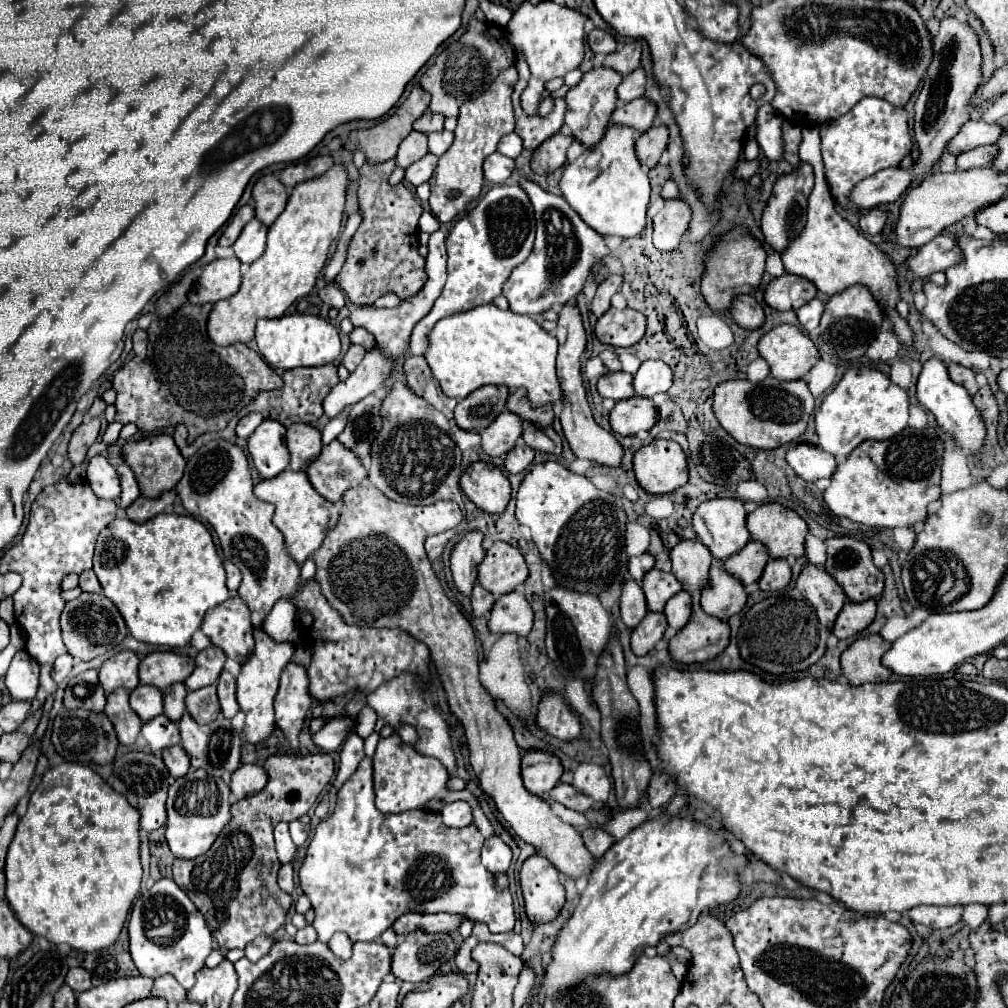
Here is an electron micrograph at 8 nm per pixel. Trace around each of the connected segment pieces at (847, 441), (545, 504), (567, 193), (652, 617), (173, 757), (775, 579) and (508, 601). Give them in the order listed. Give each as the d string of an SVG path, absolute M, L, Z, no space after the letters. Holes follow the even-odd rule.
M850 367L832 393L820 405L814 417L820 447L836 457L848 457L862 441L888 439L900 433L908 423L908 395L894 385L882 371L870 367Z
M546 461L532 467L524 477L516 495L516 519L532 531L532 541L536 543L544 563L550 567L552 577L564 589L576 589L578 593L602 593L612 585L622 585L628 573L628 557L624 551L624 531L626 513L618 507L612 493L600 491L584 475L574 475L560 463Z
M624 125L608 127L604 139L594 147L584 151L574 163L570 163L560 179L562 197L568 205L600 235L636 237L646 225L646 207L650 201L650 183L644 167L640 165L636 151L636 131ZM592 153L598 153L600 163L590 163Z
M652 613L640 621L636 629L632 629L632 651L634 655L646 655L648 651L654 649L654 645L664 637L668 623L662 613Z
M180 745L176 747L168 747L162 751L162 759L170 771L172 777L184 777L188 767L190 767L190 761L188 761L188 755L184 753L184 749Z
M770 559L758 581L762 591L780 591L790 583L790 565L786 559Z
M518 591L502 595L494 607L488 621L492 633L514 633L516 637L526 637L532 629L534 613L526 597Z

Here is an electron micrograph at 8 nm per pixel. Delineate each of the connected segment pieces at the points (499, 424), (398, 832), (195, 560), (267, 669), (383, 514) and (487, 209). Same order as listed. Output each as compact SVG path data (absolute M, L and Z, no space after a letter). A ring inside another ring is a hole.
M500 413L500 417L496 417L496 421L492 421L492 425L482 433L482 449L490 457L500 457L512 451L522 435L522 425L524 423L514 413Z
M364 757L354 775L340 787L338 805L334 813L330 813L318 823L302 867L298 871L300 885L316 911L316 919L312 921L312 925L318 931L318 941L328 943L336 931L346 933L352 941L378 941L380 935L402 913L408 911L464 913L472 921L486 923L492 933L512 931L516 923L512 895L508 889L498 891L494 875L490 875L480 863L482 845L484 837L474 825L468 825L464 829L450 829L440 821L440 813L406 811L400 815L382 815L374 805L372 759ZM420 861L420 875L416 883L410 885L408 877Z
M164 513L138 525L126 517L114 519L96 541L94 573L102 585L104 595L118 607L120 615L124 617L132 637L152 645L184 647L192 633L200 629L204 615L230 599L226 573L216 553L212 535L200 521L188 515Z
M262 629L254 631L254 653L248 657L248 661L242 665L240 675L236 679L238 687L236 687L236 699L240 709L246 713L246 725L242 729L242 737L248 743L262 743L266 741L274 729L276 729L276 719L274 719L274 697L278 693L278 683L280 683L280 673L282 669L290 663L292 653L296 651L294 645L288 643L278 643L272 641L272 637L268 637L268 633L264 633Z
M354 487L342 497L342 515L314 553L316 581L348 625L398 627L420 639L430 649L430 659L444 685L448 705L462 723L470 747L470 765L502 817L514 833L534 845L560 873L578 879L590 873L596 859L582 843L580 833L552 813L550 805L530 793L520 777L520 747L506 717L496 709L490 693L478 679L476 635L468 619L446 597L426 557L424 541L430 535L454 529L462 511L454 501L438 501L428 507L396 503L372 487Z
M494 185L478 201L478 205L452 227L446 237L448 281L432 311L416 323L410 341L410 355L422 355L424 349L428 349L426 335L432 331L436 321L484 303L492 303L492 299L500 295L502 285L510 277L512 269L528 259L534 245L534 233L534 209L520 185Z

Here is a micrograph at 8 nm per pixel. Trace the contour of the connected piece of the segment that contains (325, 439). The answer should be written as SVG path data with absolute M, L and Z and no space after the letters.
M334 417L334 419L330 419L328 425L326 425L324 431L322 431L322 443L328 445L330 441L334 441L336 435L344 431L344 425L346 425L346 421L344 421L342 417Z

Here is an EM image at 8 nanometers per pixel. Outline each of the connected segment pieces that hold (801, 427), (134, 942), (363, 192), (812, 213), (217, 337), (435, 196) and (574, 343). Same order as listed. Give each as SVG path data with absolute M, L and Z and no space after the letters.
M768 377L764 383L754 385L748 379L720 383L714 391L714 413L724 431L742 445L756 449L776 449L798 439L808 425L814 411L814 397L806 381L778 381Z
M160 879L152 889L136 897L128 921L128 935L130 953L140 975L152 979L172 975L186 991L196 983L194 975L204 967L204 961L212 951L212 933L202 913L172 879Z
M394 159L380 165L364 165L360 169L358 207L362 223L350 243L348 259L336 275L338 287L356 305L372 305L378 297L394 291L400 299L416 295L426 283L424 257L418 253L418 219L422 205L404 185L390 185L388 177L396 167Z
M804 125L802 127L802 145L800 145L800 157L802 161L808 161L814 167L816 173L816 185L810 194L810 205L808 205L808 223L800 237L792 241L792 245L782 253L782 261L788 273L802 275L816 283L818 291L826 295L836 295L852 285L864 285L872 291L874 299L878 301L882 313L886 313L892 321L892 331L896 339L906 347L912 349L914 333L904 317L898 315L896 303L900 301L898 291L898 275L896 265L892 259L882 253L872 241L868 241L864 235L860 235L846 219L842 219L834 209L834 199L822 169L820 161L820 127L818 125Z
M334 165L328 173L294 187L284 213L280 213L268 229L264 255L250 265L248 273L242 277L240 291L230 299L218 301L210 311L206 327L208 337L216 345L250 343L254 339L254 323L258 319L282 317L294 301L314 289L328 259L328 249L340 233L346 185L346 167Z
M510 67L496 77L496 81L490 85L492 89L488 89L482 97L474 97L466 101L460 107L454 143L440 157L438 169L430 179L430 187L432 187L430 209L440 223L450 223L458 213L462 213L480 197L484 185L484 173L482 173L484 159L496 151L496 145L504 135L514 131L514 109L510 97L514 91L512 85L516 81L518 81L518 71L516 67Z
M564 305L560 311L558 319L558 329L556 329L556 339L558 339L558 379L560 387L564 393L564 411L560 415L562 431L570 443L570 449L574 451L576 457L588 459L596 465L602 467L620 467L622 465L622 445L616 441L616 437L610 431L604 431L592 417L592 409L586 399L584 391L584 381L580 375L580 357L586 349L586 333L582 325L582 317L578 313L576 305Z

